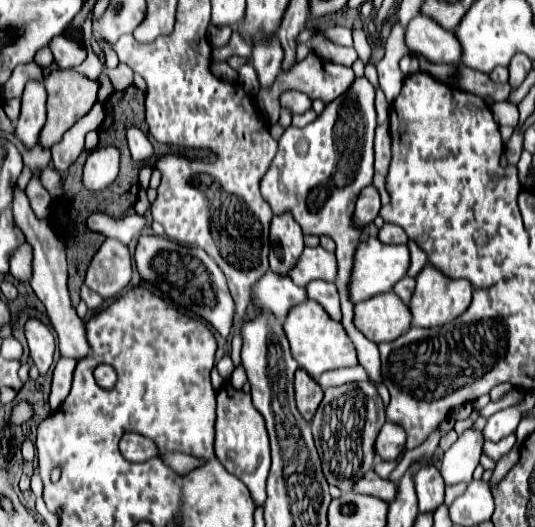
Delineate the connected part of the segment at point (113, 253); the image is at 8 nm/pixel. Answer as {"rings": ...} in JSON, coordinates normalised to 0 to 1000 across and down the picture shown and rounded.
{"rings":[[[198,452],[164,505],[161,539],[191,565],[213,565],[239,543],[243,528],[247,486],[239,467],[217,452]]]}

